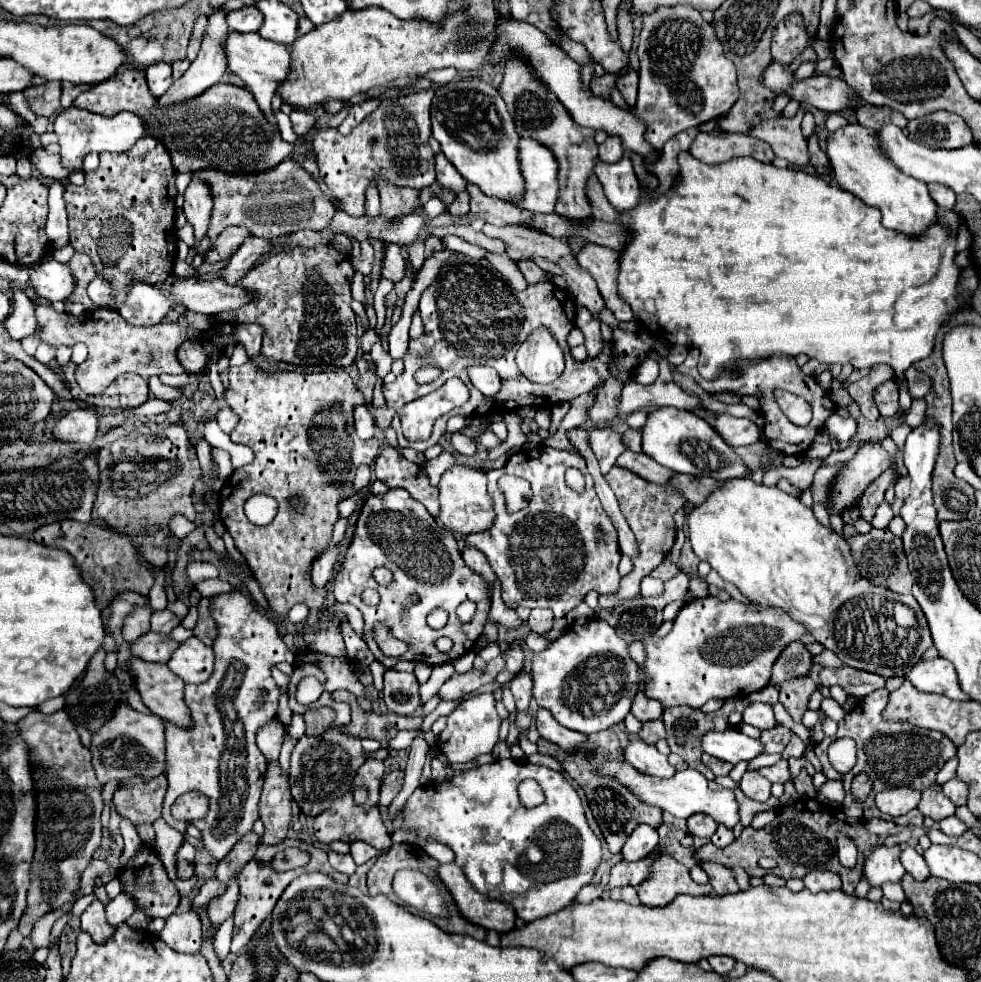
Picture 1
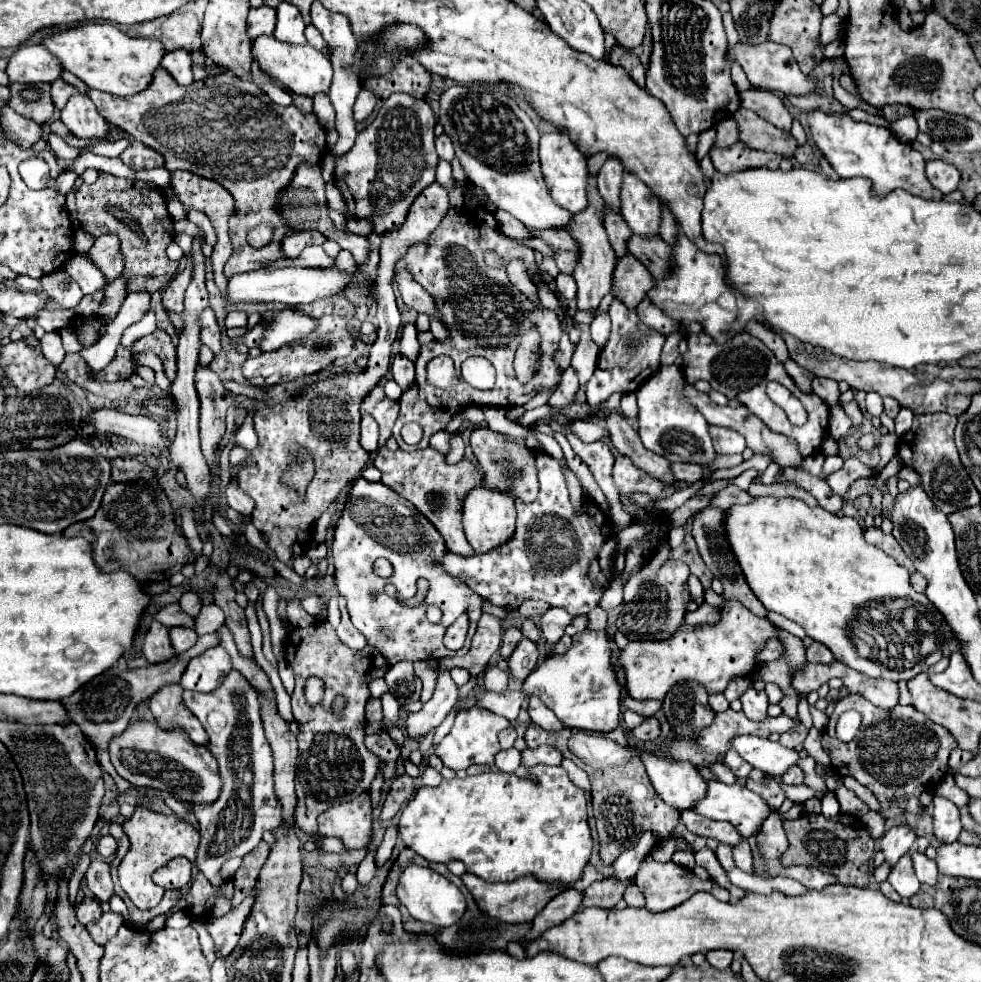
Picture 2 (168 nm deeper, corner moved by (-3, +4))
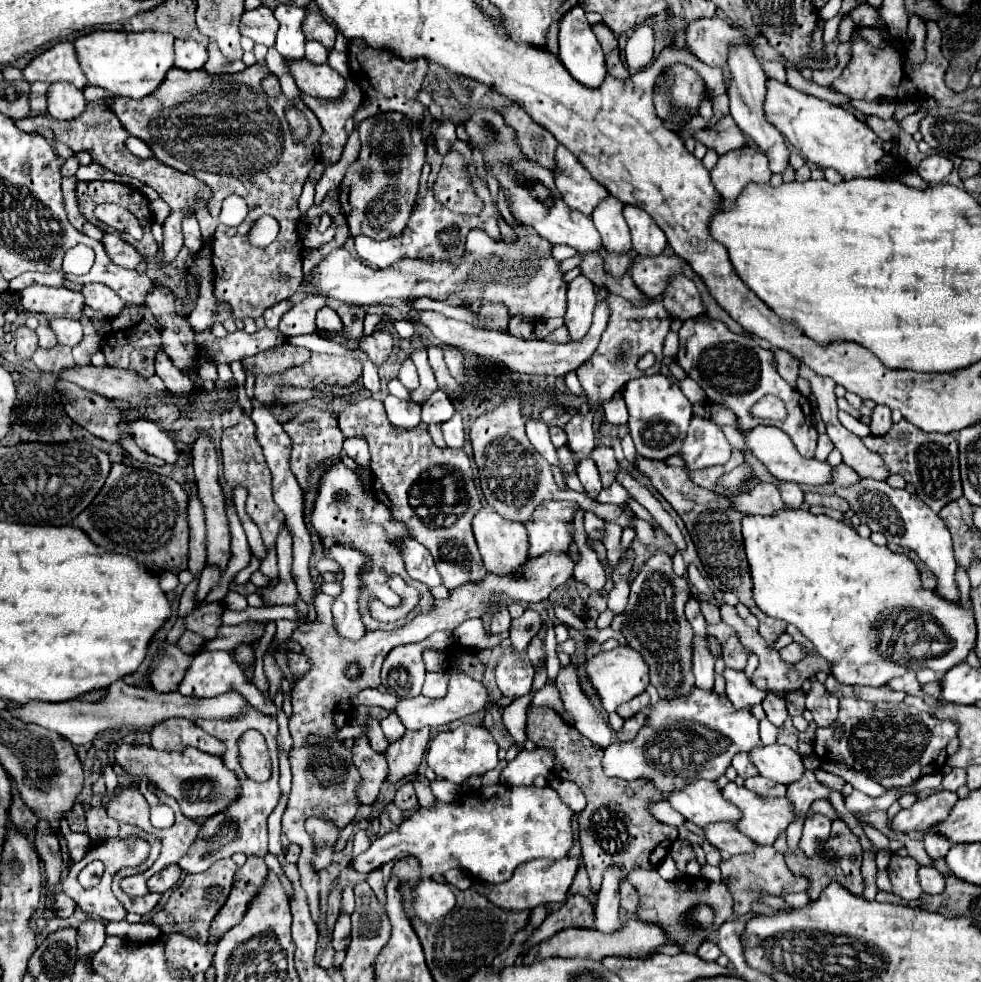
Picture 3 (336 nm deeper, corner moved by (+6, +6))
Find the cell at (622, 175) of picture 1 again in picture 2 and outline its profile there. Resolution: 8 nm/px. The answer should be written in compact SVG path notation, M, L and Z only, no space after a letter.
M623 174L623 220L633 230L633 234L653 238L659 236L661 224L661 204L659 200L635 178L633 174Z

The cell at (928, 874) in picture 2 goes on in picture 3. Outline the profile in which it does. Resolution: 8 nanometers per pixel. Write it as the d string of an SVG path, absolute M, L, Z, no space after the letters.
M920 866L918 880L926 894L940 894L944 890L944 878L934 866Z

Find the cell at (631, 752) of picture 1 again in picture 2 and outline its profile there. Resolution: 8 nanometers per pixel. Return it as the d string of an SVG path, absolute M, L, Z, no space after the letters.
M653 754L641 756L641 760L657 794L675 810L693 810L707 796L707 780L689 762L669 762Z

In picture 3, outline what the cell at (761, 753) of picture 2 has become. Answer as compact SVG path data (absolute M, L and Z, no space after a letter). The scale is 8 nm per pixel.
M782 744L758 746L754 748L754 752L748 752L748 758L764 778L776 780L780 784L790 784L800 780L804 772L802 756Z

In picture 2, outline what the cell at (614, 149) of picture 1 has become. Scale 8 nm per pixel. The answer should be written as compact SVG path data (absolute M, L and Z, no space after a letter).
M607 158L597 176L597 188L601 198L605 200L605 206L617 214L621 214L621 182L623 182L621 162L617 158Z

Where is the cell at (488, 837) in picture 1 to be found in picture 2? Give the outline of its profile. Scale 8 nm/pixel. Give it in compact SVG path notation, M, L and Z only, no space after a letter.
M535 766L529 768L529 772L537 774L537 784L527 778L517 778L515 774L483 772L479 776L443 780L437 788L421 786L401 810L403 818L399 822L399 834L403 836L405 846L437 864L461 860L465 862L467 872L487 882L511 882L519 876L533 874L543 882L561 882L565 886L575 884L581 878L593 848L593 838L587 826L585 792L569 780L567 770L561 766Z

